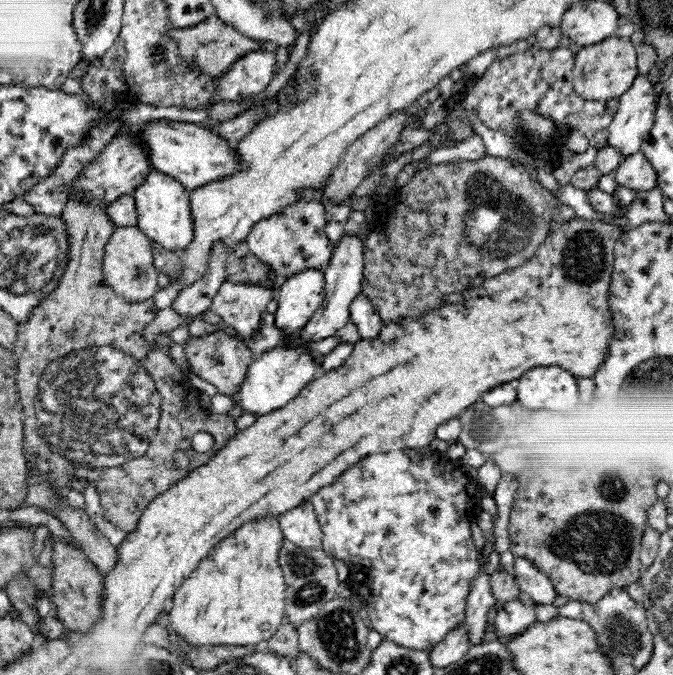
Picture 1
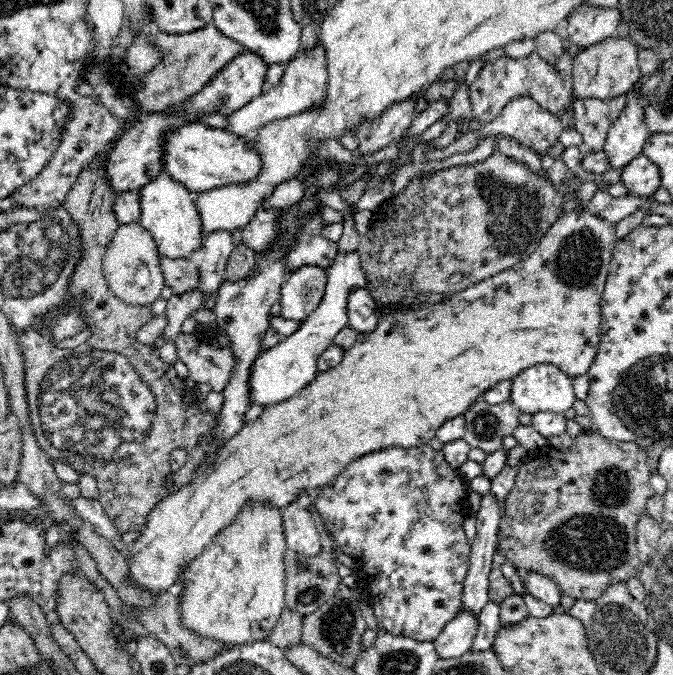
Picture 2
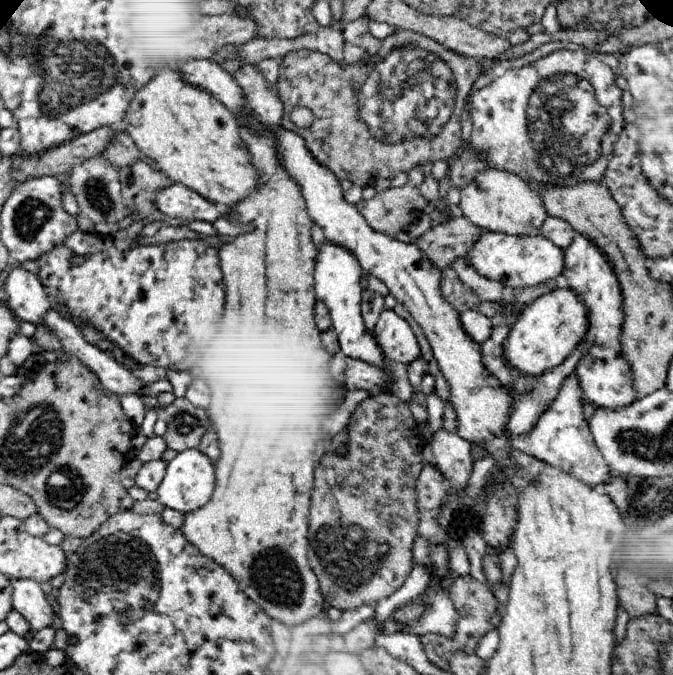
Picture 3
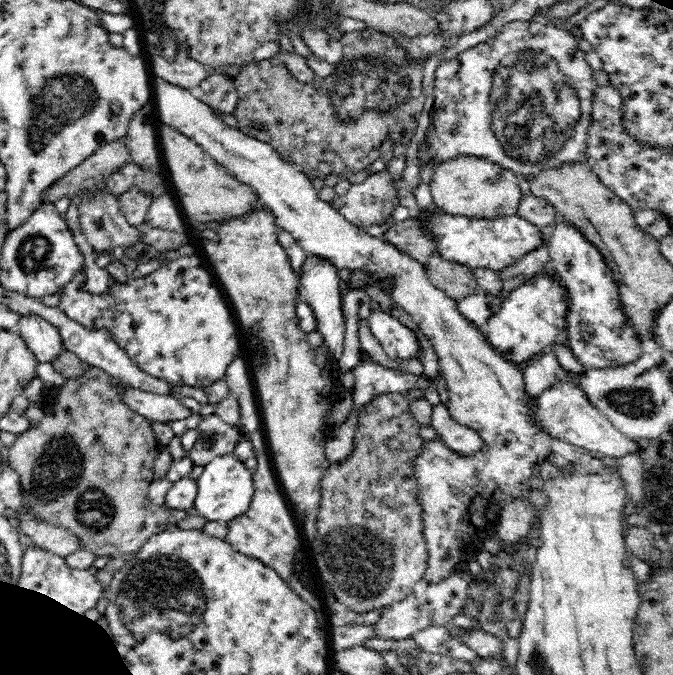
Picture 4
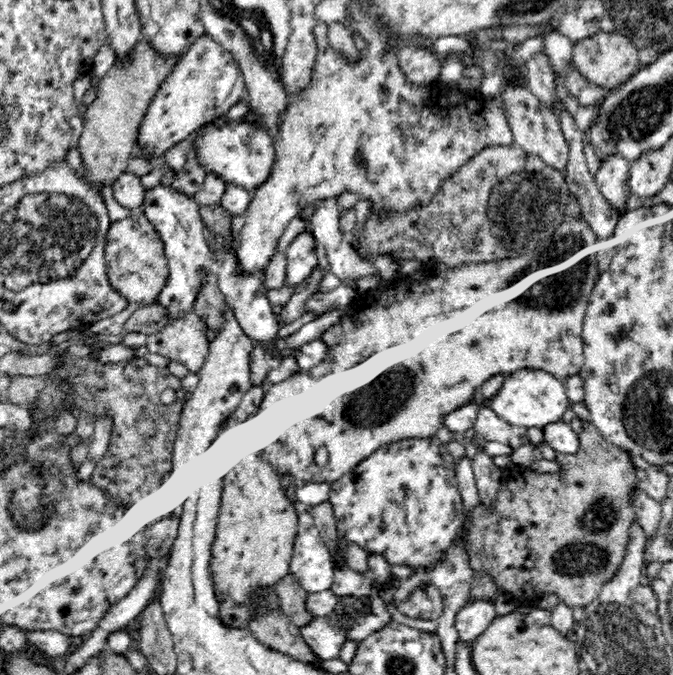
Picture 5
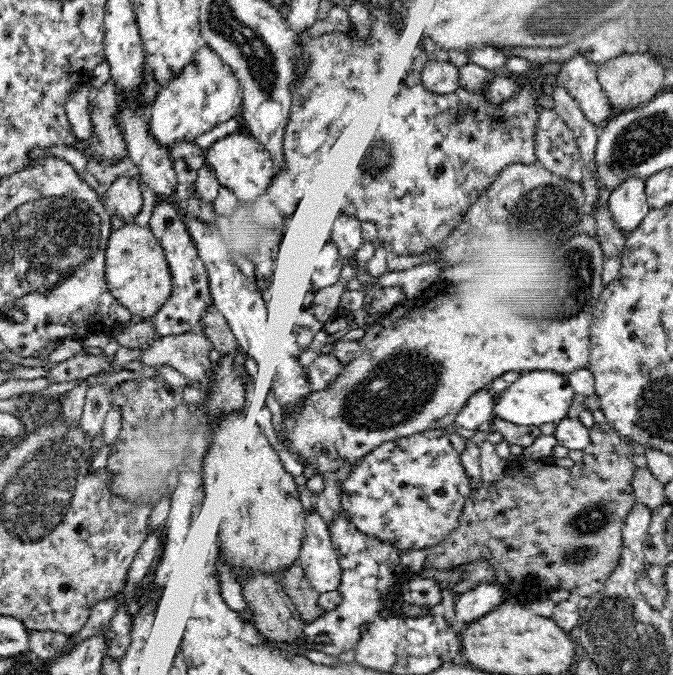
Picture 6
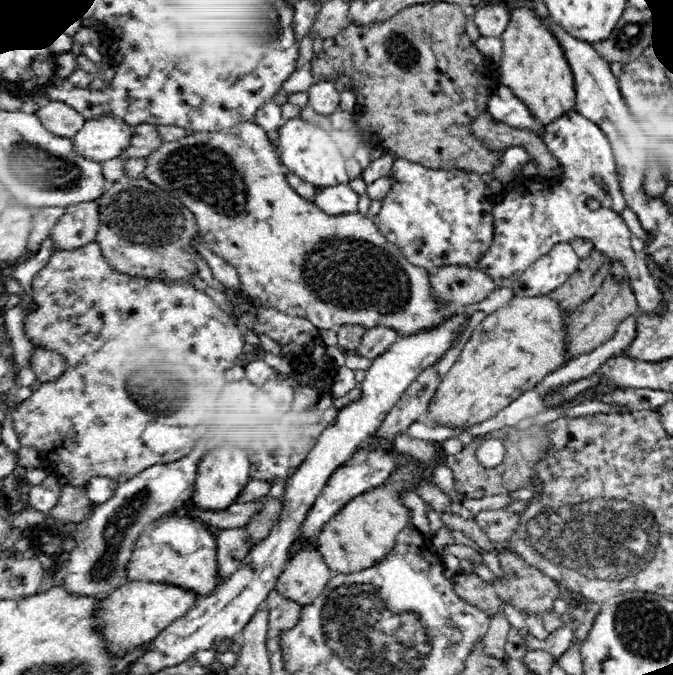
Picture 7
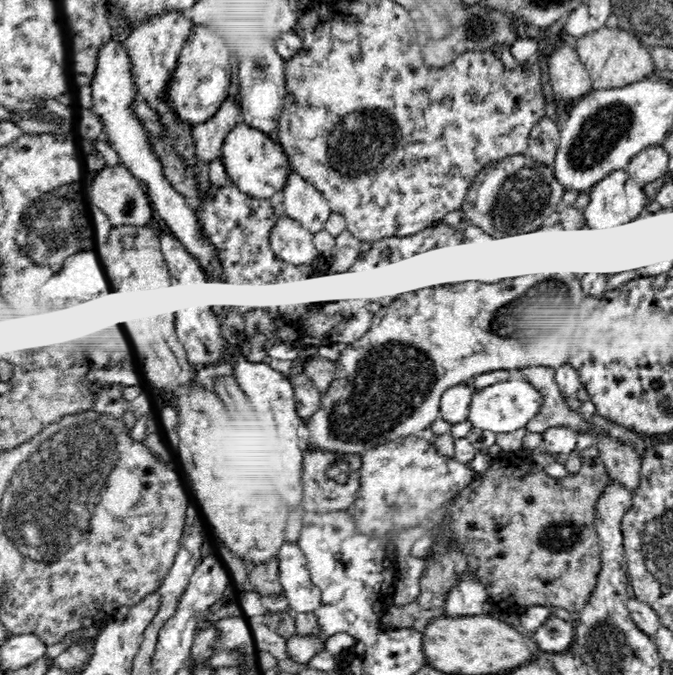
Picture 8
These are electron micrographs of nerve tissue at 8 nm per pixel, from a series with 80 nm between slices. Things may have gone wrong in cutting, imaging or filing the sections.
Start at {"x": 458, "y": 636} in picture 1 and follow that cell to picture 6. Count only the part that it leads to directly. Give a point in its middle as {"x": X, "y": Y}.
{"x": 468, "y": 608}

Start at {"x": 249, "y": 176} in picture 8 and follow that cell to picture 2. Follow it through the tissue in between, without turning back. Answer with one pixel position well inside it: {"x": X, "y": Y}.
{"x": 201, "y": 157}

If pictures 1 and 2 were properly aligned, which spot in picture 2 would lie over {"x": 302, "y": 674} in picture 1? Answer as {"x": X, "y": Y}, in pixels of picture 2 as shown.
{"x": 302, "y": 674}

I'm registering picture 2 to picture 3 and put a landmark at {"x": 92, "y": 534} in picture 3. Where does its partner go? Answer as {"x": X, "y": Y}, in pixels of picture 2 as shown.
{"x": 632, "y": 444}

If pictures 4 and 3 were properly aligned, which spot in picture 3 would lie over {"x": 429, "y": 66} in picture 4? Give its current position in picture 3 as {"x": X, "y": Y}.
{"x": 469, "y": 78}

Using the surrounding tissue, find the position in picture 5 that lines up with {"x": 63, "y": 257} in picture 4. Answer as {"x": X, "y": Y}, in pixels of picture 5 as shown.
{"x": 392, "y": 643}

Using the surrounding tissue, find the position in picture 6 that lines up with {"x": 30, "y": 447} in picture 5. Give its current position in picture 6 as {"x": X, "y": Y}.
{"x": 34, "y": 458}

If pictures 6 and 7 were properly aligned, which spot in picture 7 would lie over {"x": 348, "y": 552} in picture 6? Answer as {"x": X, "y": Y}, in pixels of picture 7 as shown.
{"x": 526, "y": 249}

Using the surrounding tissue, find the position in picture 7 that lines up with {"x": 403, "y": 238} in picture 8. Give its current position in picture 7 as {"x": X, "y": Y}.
{"x": 225, "y": 308}

